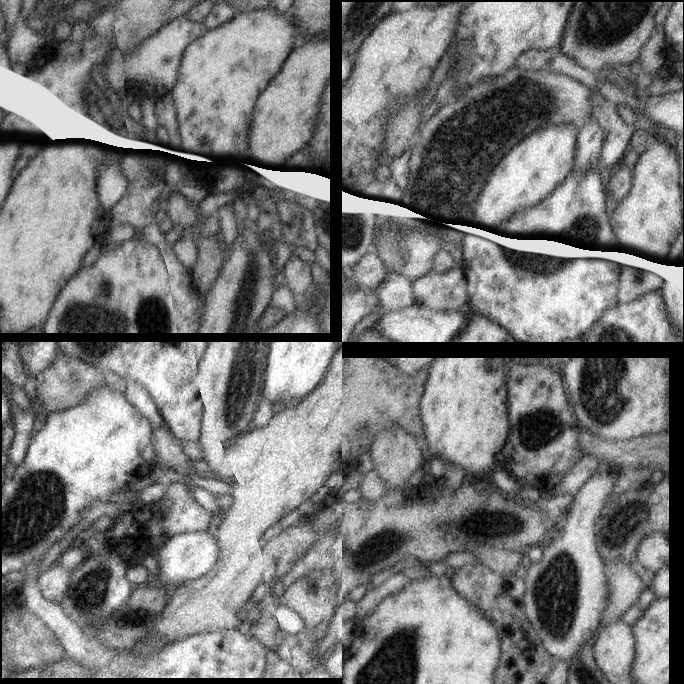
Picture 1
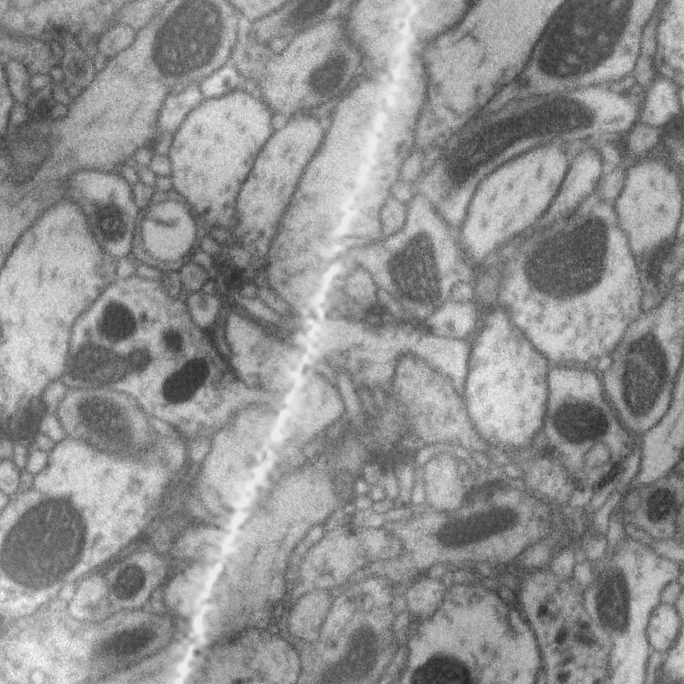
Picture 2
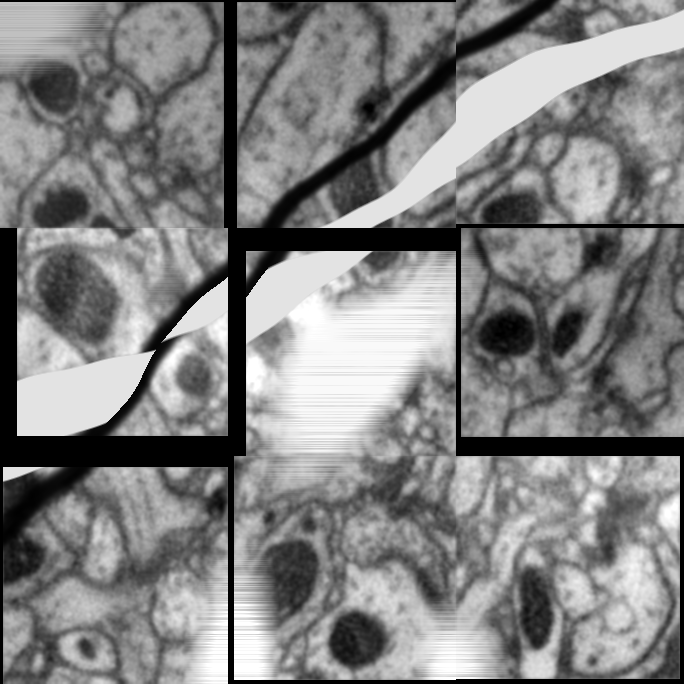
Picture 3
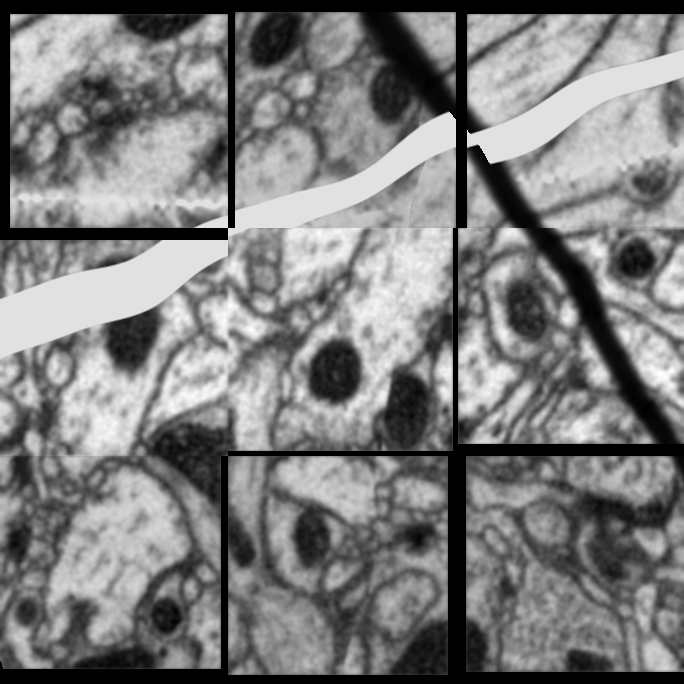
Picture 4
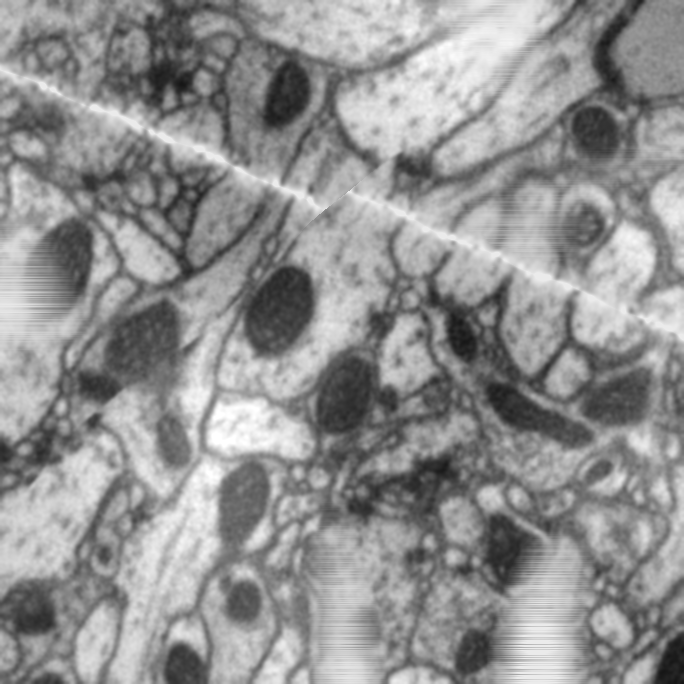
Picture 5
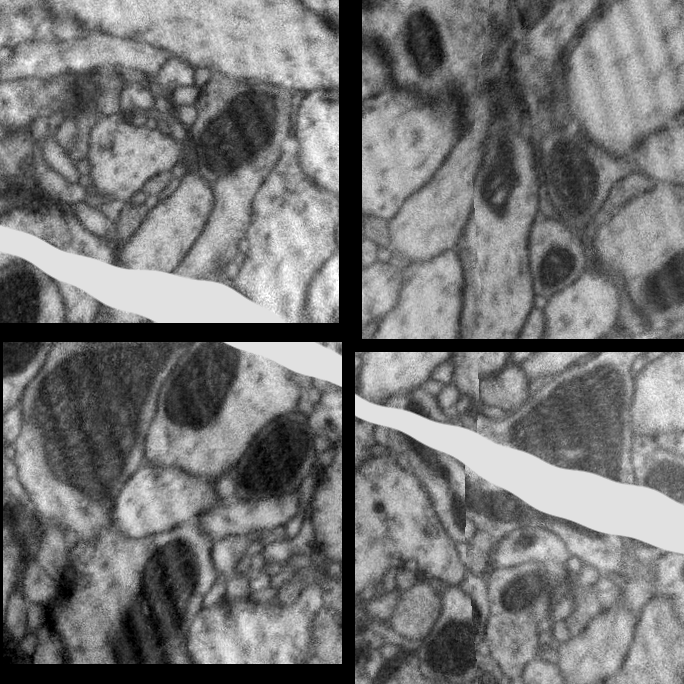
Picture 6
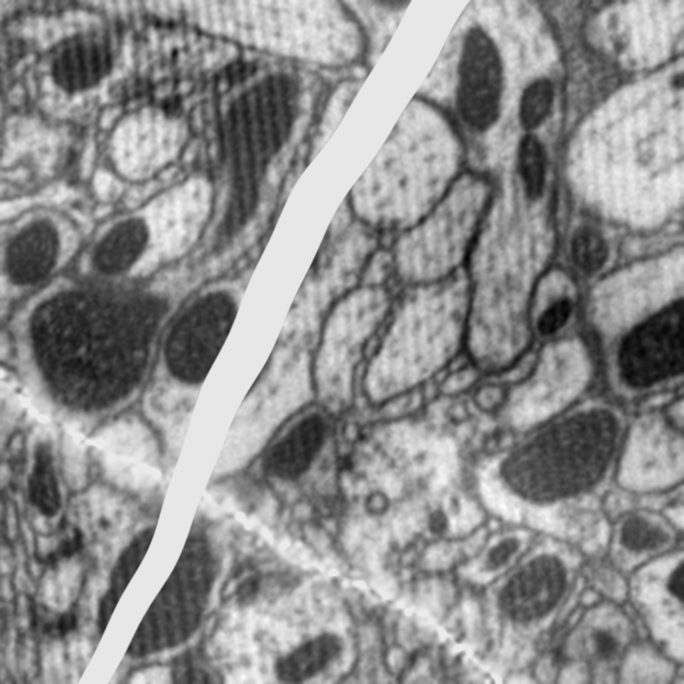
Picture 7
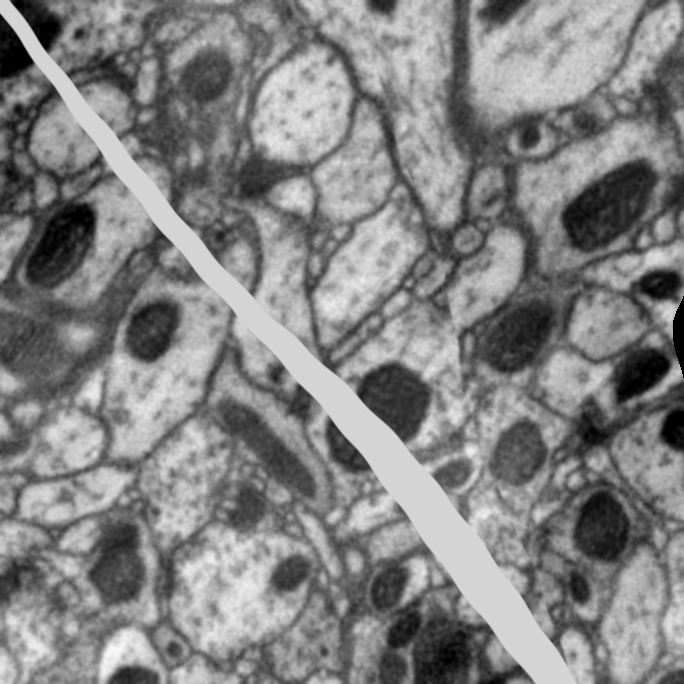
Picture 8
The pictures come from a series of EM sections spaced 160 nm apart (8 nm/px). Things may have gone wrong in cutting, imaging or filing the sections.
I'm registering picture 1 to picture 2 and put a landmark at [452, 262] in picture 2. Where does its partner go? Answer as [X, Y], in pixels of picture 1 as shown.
[443, 236]

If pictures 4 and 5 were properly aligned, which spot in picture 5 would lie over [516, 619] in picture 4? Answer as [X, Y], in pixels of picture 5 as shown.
[419, 598]

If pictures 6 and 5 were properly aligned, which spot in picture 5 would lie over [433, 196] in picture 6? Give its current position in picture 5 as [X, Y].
[460, 143]

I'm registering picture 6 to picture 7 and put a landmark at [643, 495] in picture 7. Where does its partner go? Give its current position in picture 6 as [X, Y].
[655, 437]

